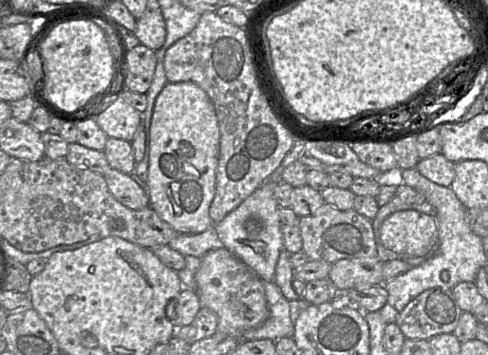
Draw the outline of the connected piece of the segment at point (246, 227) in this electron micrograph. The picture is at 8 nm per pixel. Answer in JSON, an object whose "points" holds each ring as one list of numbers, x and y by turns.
{"points":[[267,180,223,220,213,224,222,246,267,282,275,282,276,264,280,253,285,250,278,203,274,197,276,184]]}

